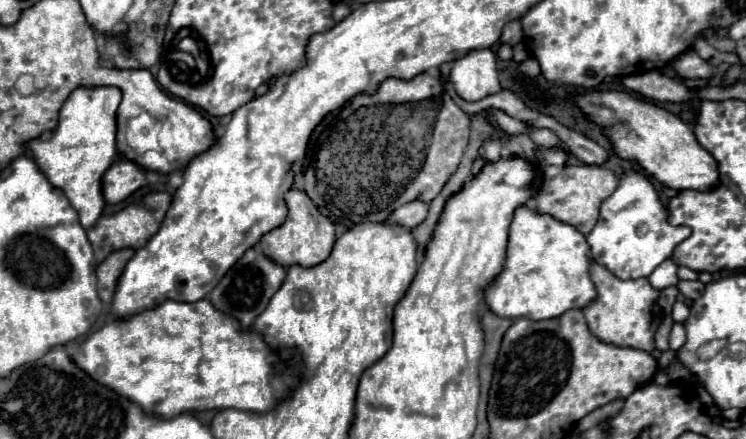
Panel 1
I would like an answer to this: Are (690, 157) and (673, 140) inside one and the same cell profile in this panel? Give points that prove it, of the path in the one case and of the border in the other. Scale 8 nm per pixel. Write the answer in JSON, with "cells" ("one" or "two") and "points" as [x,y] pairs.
{"cells":"one","points":[[684,148]]}

